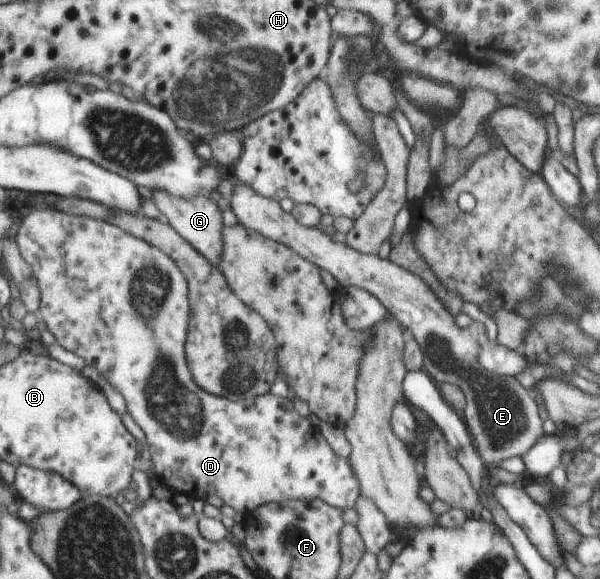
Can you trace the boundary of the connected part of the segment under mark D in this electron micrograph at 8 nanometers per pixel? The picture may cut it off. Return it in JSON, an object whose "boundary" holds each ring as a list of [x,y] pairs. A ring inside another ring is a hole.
{"boundary":[[[35,209],[31,211],[22,221],[22,225],[16,235],[16,241],[20,246],[21,254],[30,264],[42,292],[42,303],[38,313],[39,319],[43,320],[47,325],[56,342],[68,351],[80,356],[87,363],[87,366],[95,367],[115,390],[124,397],[127,413],[146,435],[146,442],[152,455],[153,473],[162,484],[188,497],[194,496],[193,492],[196,488],[208,490],[209,494],[218,496],[224,505],[233,508],[235,512],[241,513],[255,511],[263,503],[316,499],[322,500],[326,505],[333,508],[354,509],[353,505],[362,497],[360,479],[357,478],[351,463],[345,457],[336,457],[331,452],[329,445],[321,436],[318,426],[308,423],[308,419],[300,417],[295,412],[294,401],[290,401],[286,397],[273,396],[268,392],[251,400],[233,402],[229,401],[228,398],[205,392],[197,385],[192,369],[189,367],[189,357],[186,355],[192,320],[190,288],[186,276],[172,258],[157,247],[150,245],[147,241],[126,233],[123,229],[107,220],[72,215],[57,209]]]}

